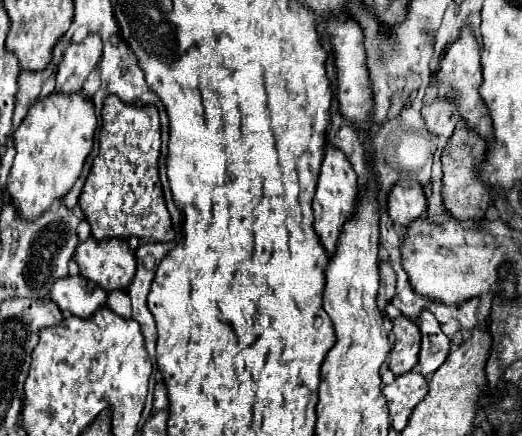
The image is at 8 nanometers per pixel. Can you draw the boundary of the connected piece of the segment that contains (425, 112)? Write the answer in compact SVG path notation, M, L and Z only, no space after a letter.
M436 98L432 104L426 104L422 108L422 116L424 116L428 130L434 136L442 136L446 140L450 140L454 126L460 120L456 104L452 100L444 100L444 98Z

